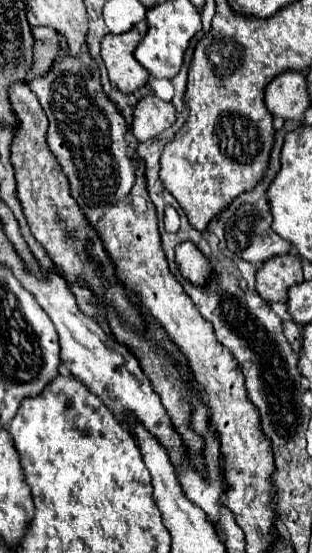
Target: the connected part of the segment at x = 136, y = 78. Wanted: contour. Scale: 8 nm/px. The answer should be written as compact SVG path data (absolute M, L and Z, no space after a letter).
M141 21L127 33L109 33L101 43L101 57L105 61L109 79L121 93L133 93L135 89L141 89L149 79L149 71L141 67L139 61L133 57L133 51L145 37L145 33L147 23Z

